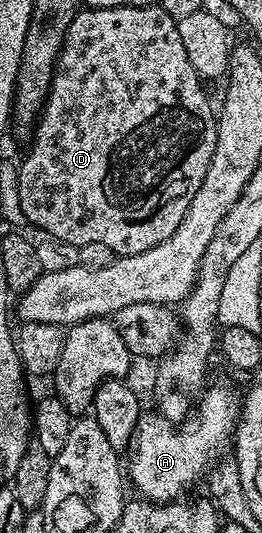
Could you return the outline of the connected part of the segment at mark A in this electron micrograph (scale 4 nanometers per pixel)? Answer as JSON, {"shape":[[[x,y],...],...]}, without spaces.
{"shape":[[[211,387],[203,395],[203,400],[197,403],[193,413],[176,425],[172,420],[164,419],[158,413],[144,414],[139,420],[139,427],[135,431],[133,450],[131,455],[131,471],[129,467],[129,479],[135,482],[135,487],[142,498],[157,504],[170,503],[178,500],[195,482],[202,480],[211,471],[216,463],[223,458],[225,448],[233,439],[233,432],[237,427],[241,407],[237,402],[237,395],[227,387]]]}

